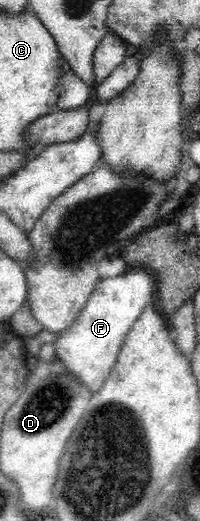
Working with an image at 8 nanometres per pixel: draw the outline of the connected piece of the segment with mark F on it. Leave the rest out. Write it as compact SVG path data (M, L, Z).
M132 270L116 278L102 278L74 324L53 343L57 360L64 364L70 376L77 377L89 389L92 396L110 376L126 336L155 295L154 278L142 270Z

